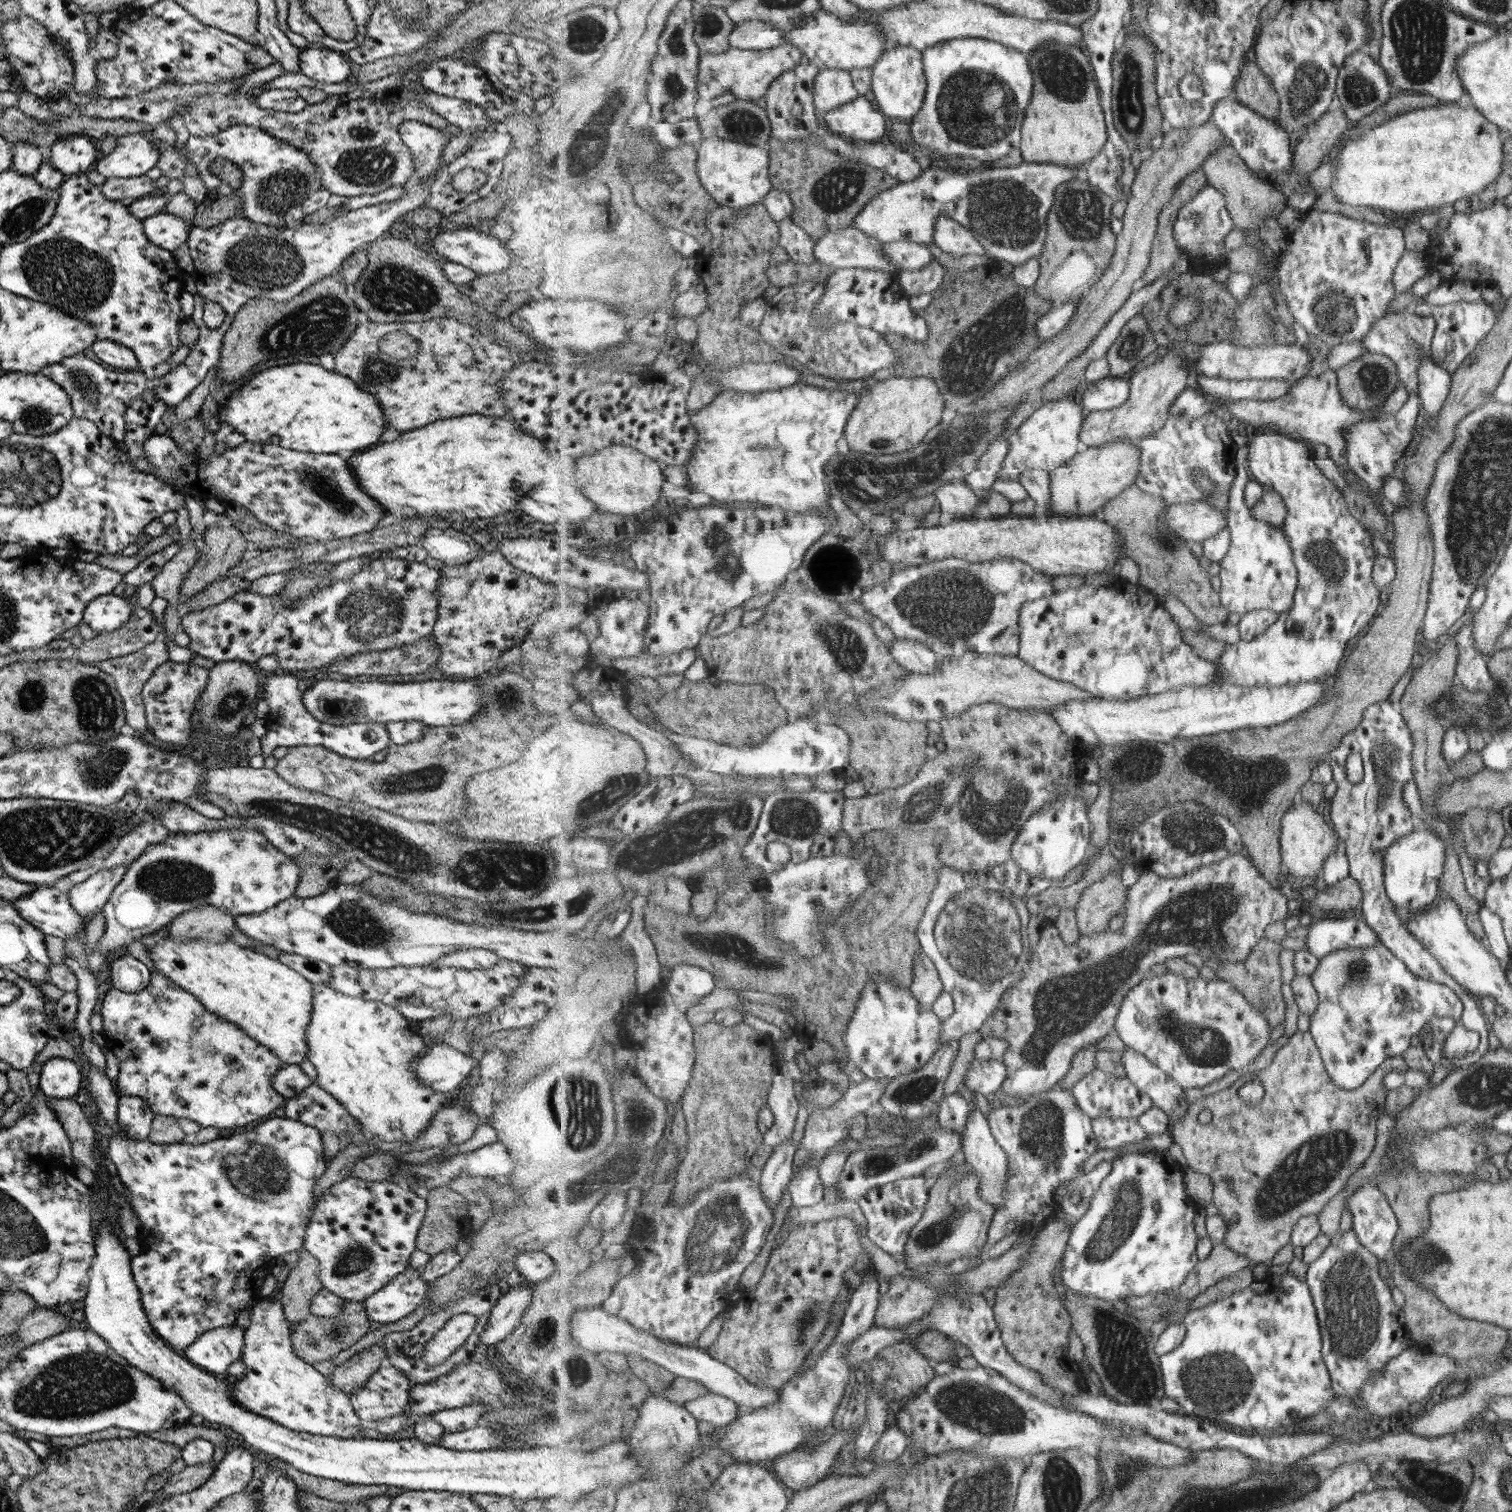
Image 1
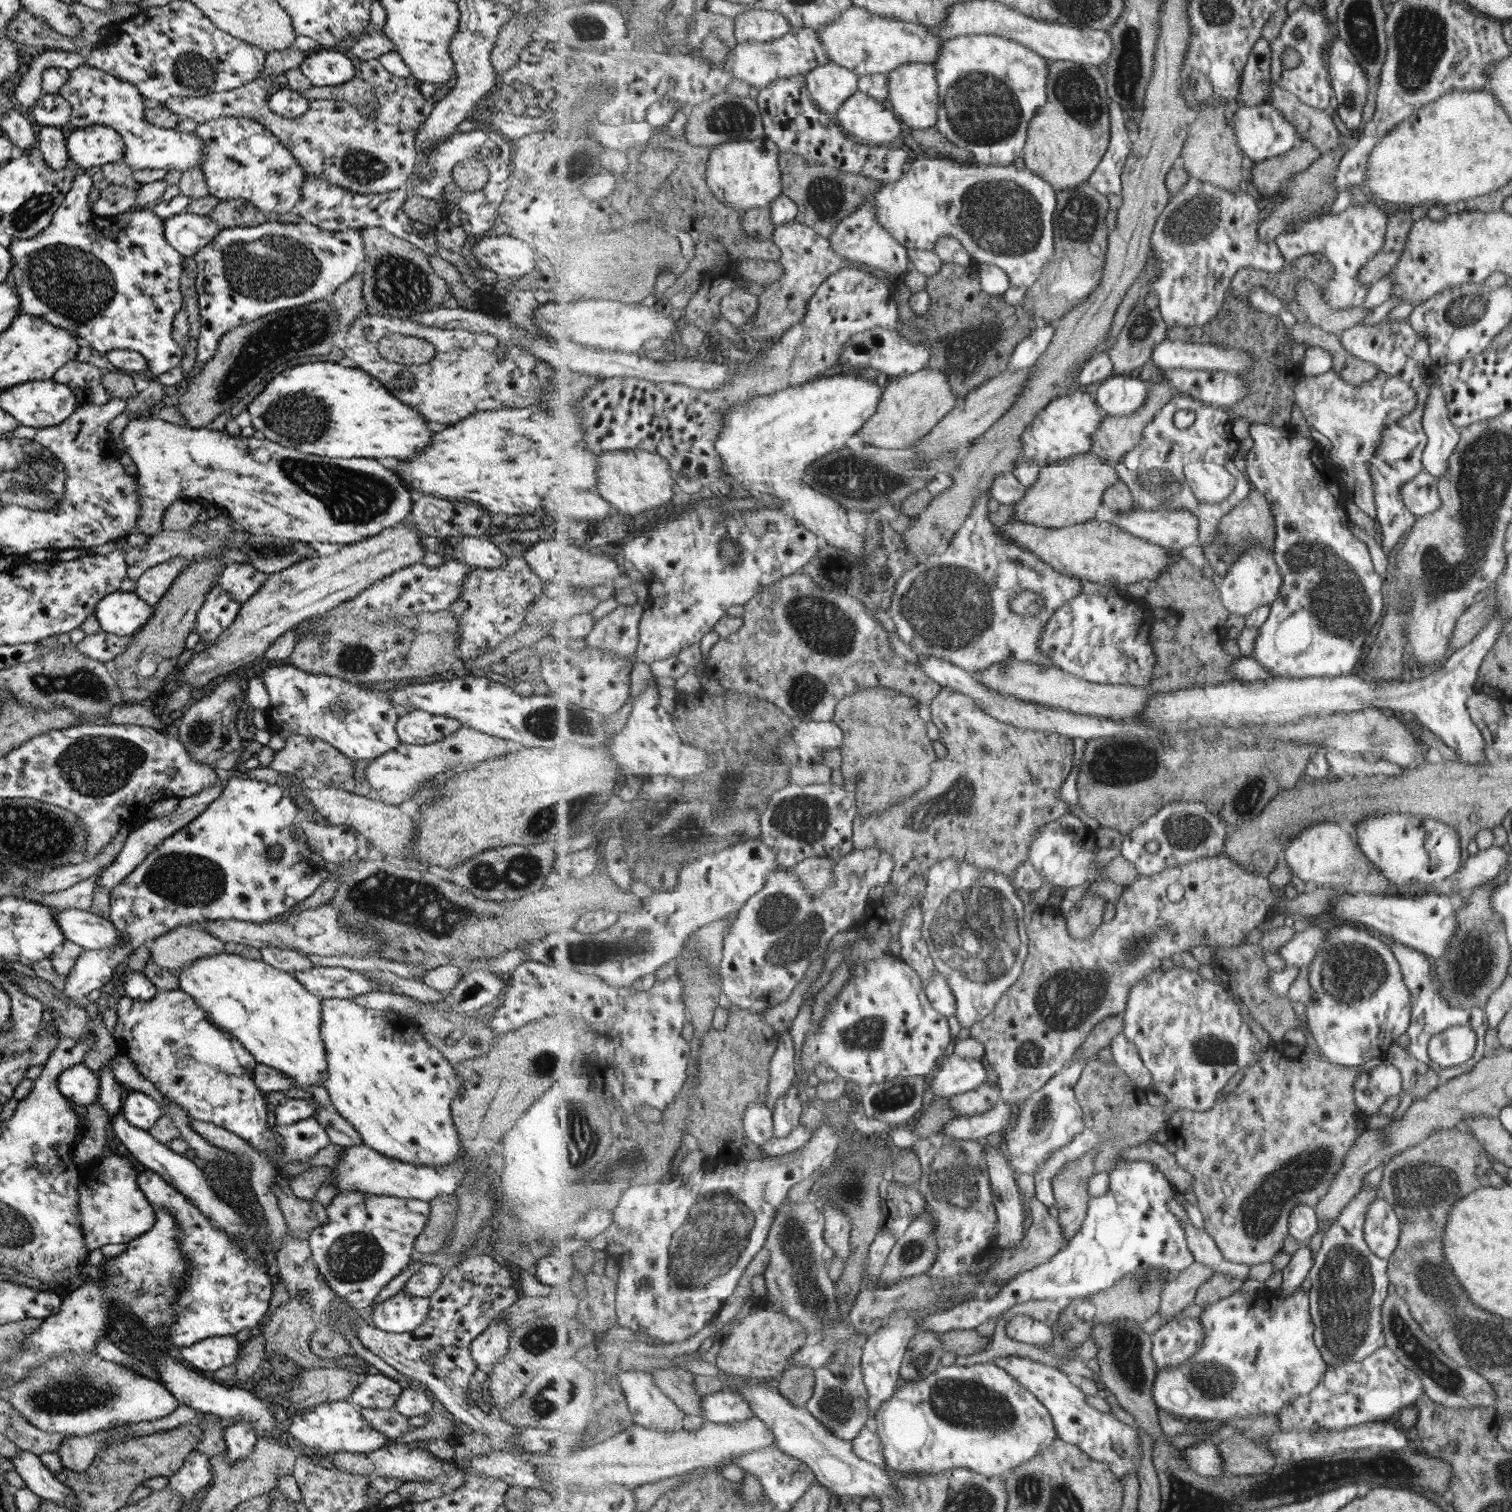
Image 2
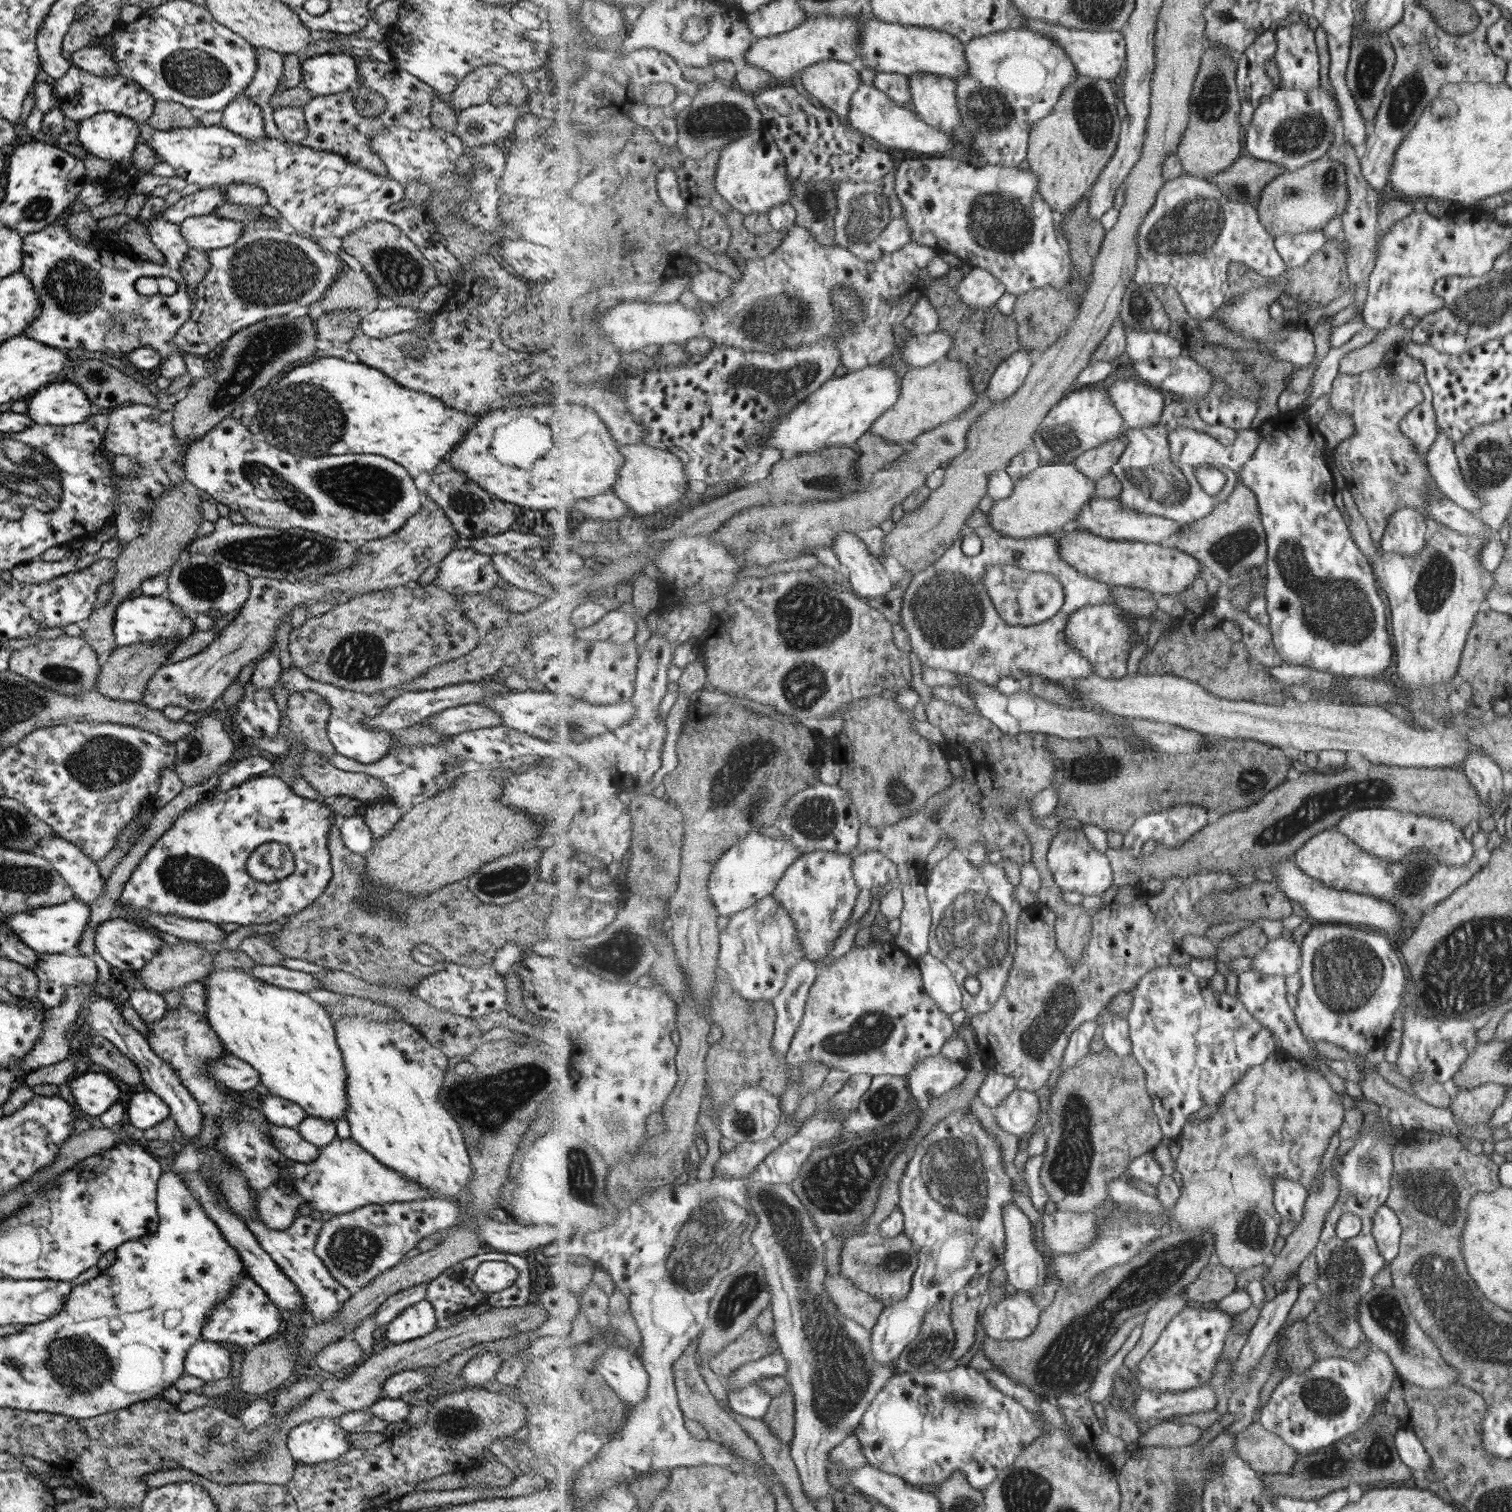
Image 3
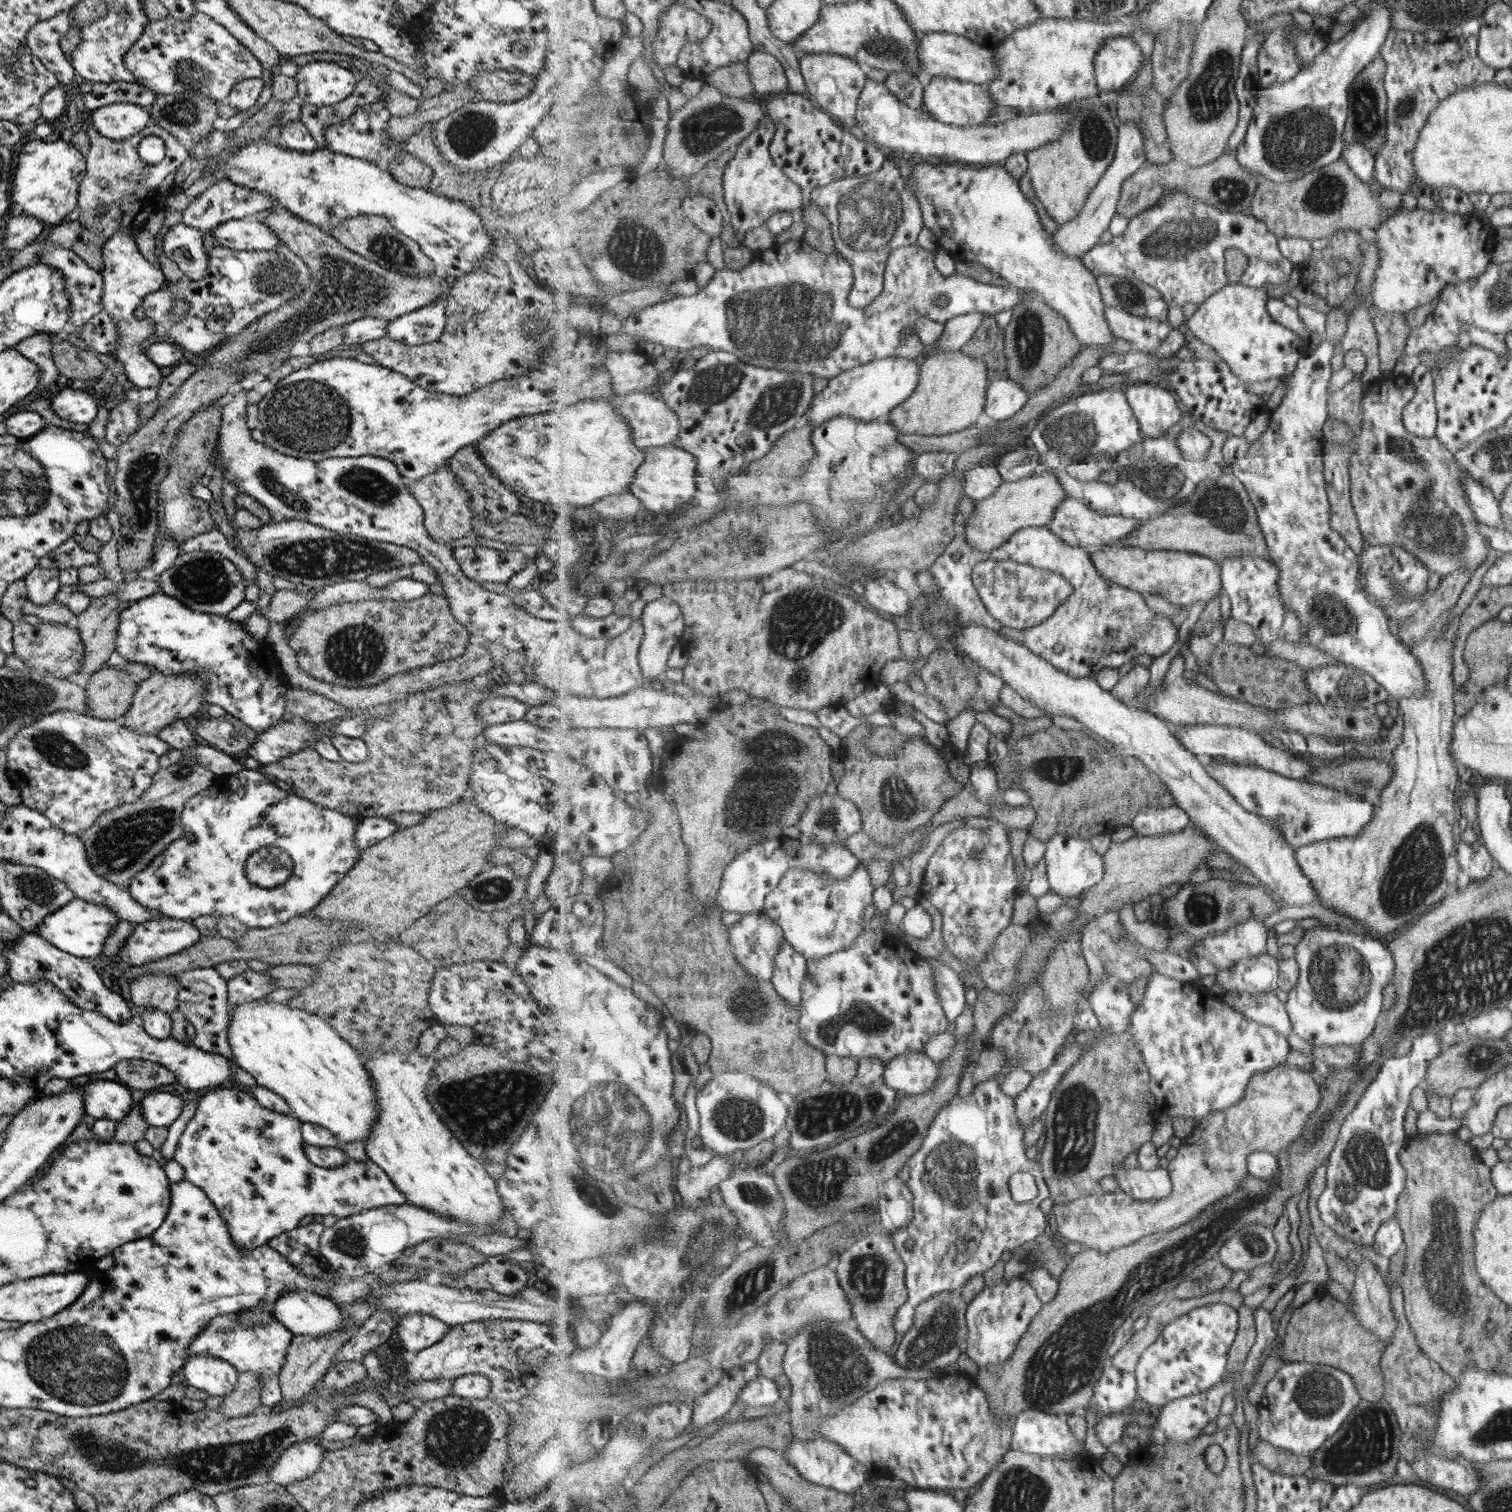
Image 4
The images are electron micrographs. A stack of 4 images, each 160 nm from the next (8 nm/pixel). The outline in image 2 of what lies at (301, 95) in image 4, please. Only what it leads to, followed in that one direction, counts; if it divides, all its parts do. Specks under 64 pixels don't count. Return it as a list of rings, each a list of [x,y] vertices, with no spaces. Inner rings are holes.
[[[314,50],[300,62],[298,69],[312,86],[335,86],[354,76],[353,62],[340,50]]]

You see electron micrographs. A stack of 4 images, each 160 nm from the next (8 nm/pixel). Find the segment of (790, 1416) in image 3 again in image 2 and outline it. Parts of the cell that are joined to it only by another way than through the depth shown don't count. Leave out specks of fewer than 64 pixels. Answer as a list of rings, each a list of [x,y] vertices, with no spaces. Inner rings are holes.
[[[803,1366],[788,1367],[778,1380],[777,1386],[791,1404],[797,1408],[806,1408],[807,1403],[814,1395],[815,1377],[814,1370]]]

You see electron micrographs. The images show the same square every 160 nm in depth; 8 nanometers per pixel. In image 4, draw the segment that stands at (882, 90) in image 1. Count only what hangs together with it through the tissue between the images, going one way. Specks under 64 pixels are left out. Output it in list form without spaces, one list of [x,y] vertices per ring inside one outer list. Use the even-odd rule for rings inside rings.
[[[941,76],[925,82],[924,105],[934,118],[945,124],[969,127],[985,122],[995,110],[996,102],[992,100],[992,93],[985,85]]]

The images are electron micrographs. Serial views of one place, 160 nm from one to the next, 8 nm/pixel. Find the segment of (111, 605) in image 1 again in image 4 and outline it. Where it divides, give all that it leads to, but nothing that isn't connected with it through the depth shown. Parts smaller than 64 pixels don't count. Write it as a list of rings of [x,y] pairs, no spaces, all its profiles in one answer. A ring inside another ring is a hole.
[[[161,592],[136,600],[118,614],[114,650],[128,662],[145,664],[153,673],[163,676],[195,675],[204,682],[203,704],[217,704],[227,714],[247,725],[255,734],[261,734],[280,721],[283,716],[285,693],[289,685],[279,671],[275,657],[251,639],[238,621],[227,620],[224,615],[195,612],[178,600]]]

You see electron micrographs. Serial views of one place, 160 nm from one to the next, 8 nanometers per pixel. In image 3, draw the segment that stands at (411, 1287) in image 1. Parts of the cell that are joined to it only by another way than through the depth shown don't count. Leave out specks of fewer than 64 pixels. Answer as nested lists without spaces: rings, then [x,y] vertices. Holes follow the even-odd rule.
[[[420,1300],[401,1309],[383,1328],[383,1338],[387,1344],[397,1345],[433,1332],[435,1313],[428,1300]]]

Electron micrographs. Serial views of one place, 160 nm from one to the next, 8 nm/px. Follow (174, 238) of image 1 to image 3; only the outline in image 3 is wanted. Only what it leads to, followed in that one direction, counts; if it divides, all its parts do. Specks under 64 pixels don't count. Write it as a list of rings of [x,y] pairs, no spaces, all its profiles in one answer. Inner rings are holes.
[[[213,214],[190,216],[184,218],[178,225],[189,249],[205,251],[233,244],[245,227],[241,221],[217,217]]]

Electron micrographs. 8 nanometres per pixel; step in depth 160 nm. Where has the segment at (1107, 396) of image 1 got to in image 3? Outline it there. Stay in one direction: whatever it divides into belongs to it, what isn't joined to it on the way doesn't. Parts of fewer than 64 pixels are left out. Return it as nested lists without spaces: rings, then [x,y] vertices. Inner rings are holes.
[[[1144,381],[1109,382],[1106,390],[1113,397],[1128,429],[1143,429],[1161,422],[1168,395]]]

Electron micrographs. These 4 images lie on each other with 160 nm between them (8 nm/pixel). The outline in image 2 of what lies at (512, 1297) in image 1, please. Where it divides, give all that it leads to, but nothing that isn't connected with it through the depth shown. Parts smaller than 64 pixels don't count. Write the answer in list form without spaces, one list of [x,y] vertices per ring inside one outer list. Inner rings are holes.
[[[493,1319],[477,1337],[470,1343],[470,1354],[473,1364],[497,1364],[507,1352],[510,1338],[510,1326],[501,1319]]]

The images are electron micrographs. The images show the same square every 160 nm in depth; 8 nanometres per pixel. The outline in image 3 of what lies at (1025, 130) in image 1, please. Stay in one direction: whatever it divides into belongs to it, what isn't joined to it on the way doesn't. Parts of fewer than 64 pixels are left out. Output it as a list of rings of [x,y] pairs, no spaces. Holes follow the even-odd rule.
[[[1079,75],[1060,96],[1054,112],[1038,120],[1028,144],[1028,162],[1040,181],[1040,193],[1057,215],[1067,212],[1095,186],[1110,163],[1122,131],[1122,118],[1117,112],[1119,96],[1113,82]]]

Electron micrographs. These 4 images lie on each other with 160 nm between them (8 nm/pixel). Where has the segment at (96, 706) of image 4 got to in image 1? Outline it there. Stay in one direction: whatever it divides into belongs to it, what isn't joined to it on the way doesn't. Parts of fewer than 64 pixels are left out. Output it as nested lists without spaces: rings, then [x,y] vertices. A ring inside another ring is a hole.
[[[225,513],[217,515],[215,522],[206,527],[202,539],[203,549],[198,551],[195,564],[187,571],[180,584],[179,604],[188,601],[197,591],[204,589],[210,582],[217,580],[232,566],[235,566],[240,561],[243,550],[247,548],[245,545],[247,542]]]

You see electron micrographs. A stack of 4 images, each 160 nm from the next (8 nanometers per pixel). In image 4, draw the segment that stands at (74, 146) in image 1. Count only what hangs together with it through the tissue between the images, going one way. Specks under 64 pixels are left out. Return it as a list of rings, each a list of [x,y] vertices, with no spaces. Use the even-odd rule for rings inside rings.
[[[117,102],[89,112],[88,124],[98,134],[118,142],[130,141],[147,126],[150,115],[136,104]]]

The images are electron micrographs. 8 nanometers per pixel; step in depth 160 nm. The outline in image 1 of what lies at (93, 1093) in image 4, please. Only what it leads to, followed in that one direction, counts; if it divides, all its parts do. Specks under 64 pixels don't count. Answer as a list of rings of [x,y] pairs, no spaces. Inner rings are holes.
[[[51,1057],[40,1064],[38,1079],[38,1088],[45,1096],[69,1099],[79,1090],[82,1074],[78,1063]]]

